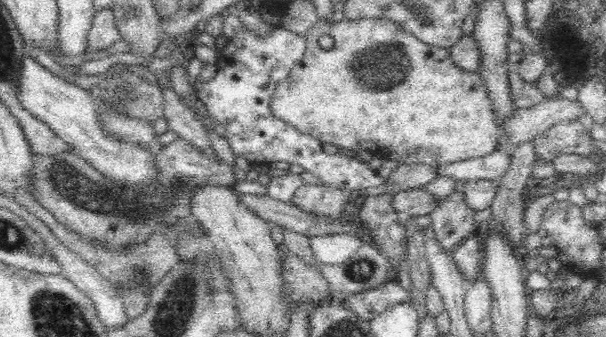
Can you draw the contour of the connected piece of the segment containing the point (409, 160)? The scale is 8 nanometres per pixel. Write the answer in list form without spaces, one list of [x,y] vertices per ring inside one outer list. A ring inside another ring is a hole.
[[[341,17],[328,20],[318,19],[312,26],[310,33],[305,36],[305,51],[299,64],[294,66],[292,72],[286,80],[278,84],[274,100],[272,100],[272,111],[274,115],[294,129],[301,131],[305,136],[314,138],[322,146],[324,144],[334,145],[340,152],[348,157],[356,157],[360,150],[372,153],[374,157],[389,158],[395,160],[399,165],[422,164],[432,167],[453,165],[465,160],[479,159],[490,156],[497,150],[500,140],[499,127],[495,124],[493,107],[491,106],[489,95],[482,83],[480,74],[467,74],[459,70],[449,58],[447,49],[439,46],[430,46],[422,42],[417,36],[406,32],[398,23],[390,22],[387,18],[363,18],[360,20],[350,20]],[[328,34],[334,38],[334,46],[330,50],[320,47],[318,40]]]

